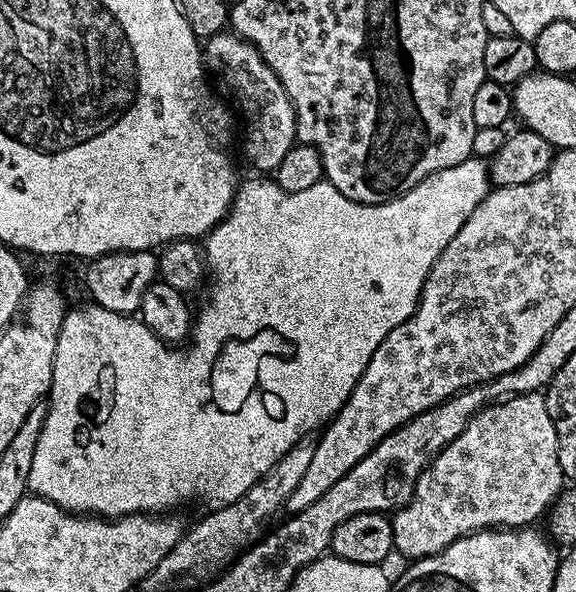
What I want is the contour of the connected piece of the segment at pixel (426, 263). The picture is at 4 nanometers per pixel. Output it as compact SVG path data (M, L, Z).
M474 156L463 160L463 164L455 164L455 168L443 168L443 172L435 172L431 176L427 176L427 180L423 180L415 188L411 188L411 192L407 192L403 196L399 196L390 202L384 202L378 206L364 206L362 202L352 202L347 200L347 196L343 196L333 187L332 184L324 180L317 182L311 188L303 188L303 192L287 192L283 188L279 188L279 184L275 180L267 179L265 176L253 176L250 182L242 181L237 187L237 194L233 198L233 204L229 208L223 221L217 225L214 230L210 230L203 242L203 253L205 256L205 264L207 274L211 281L209 286L209 299L205 302L205 307L195 314L195 321L191 331L191 343L193 346L186 345L184 348L174 348L170 343L164 342L159 336L155 336L155 332L151 332L151 328L147 328L147 324L141 321L140 317L120 314L119 312L111 312L107 308L96 304L88 304L89 306L81 306L78 310L70 309L63 320L63 328L59 332L59 344L55 348L55 368L53 369L53 383L47 395L47 420L43 424L43 432L39 432L39 444L35 444L35 460L31 463L31 476L29 477L29 489L38 498L46 498L51 500L59 508L68 510L74 514L82 516L100 516L106 520L114 518L124 518L127 514L153 514L154 512L165 512L168 506L181 506L184 502L202 502L203 505L209 506L210 511L223 508L227 504L231 504L235 500L239 500L239 496L243 496L247 492L247 488L251 488L260 478L271 469L279 460L283 460L283 456L287 456L287 452L291 452L291 448L295 448L295 444L300 438L308 438L314 432L320 431L322 427L328 423L330 418L334 418L341 409L346 400L351 396L351 392L355 388L355 384L359 380L359 376L363 376L363 372L367 368L367 364L371 364L371 356L375 352L375 348L379 348L379 344L383 344L383 340L387 336L387 332L391 328L399 328L399 324L403 324L403 320L407 320L413 315L413 309L417 307L417 301L421 299L421 289L427 280L427 276L431 272L431 268L435 264L437 257L443 252L443 248L447 248L447 244L451 240L451 236L455 236L455 232L459 232L459 228L463 228L463 224L467 220L467 216L471 216L471 212L475 212L475 208L479 208L479 204L489 195L491 183L489 180L489 167L482 159Z

